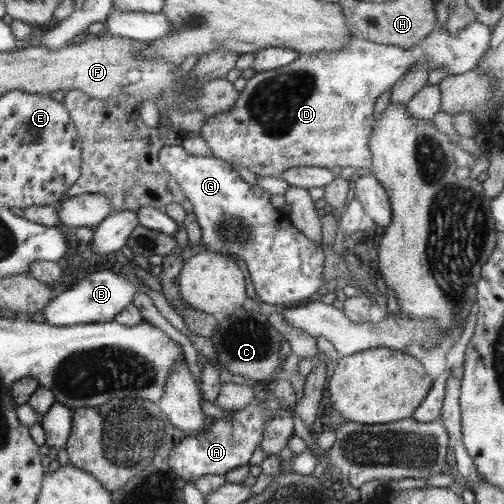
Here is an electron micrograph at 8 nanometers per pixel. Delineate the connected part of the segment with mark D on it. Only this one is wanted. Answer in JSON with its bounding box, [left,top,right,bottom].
[200,20,491,178]

